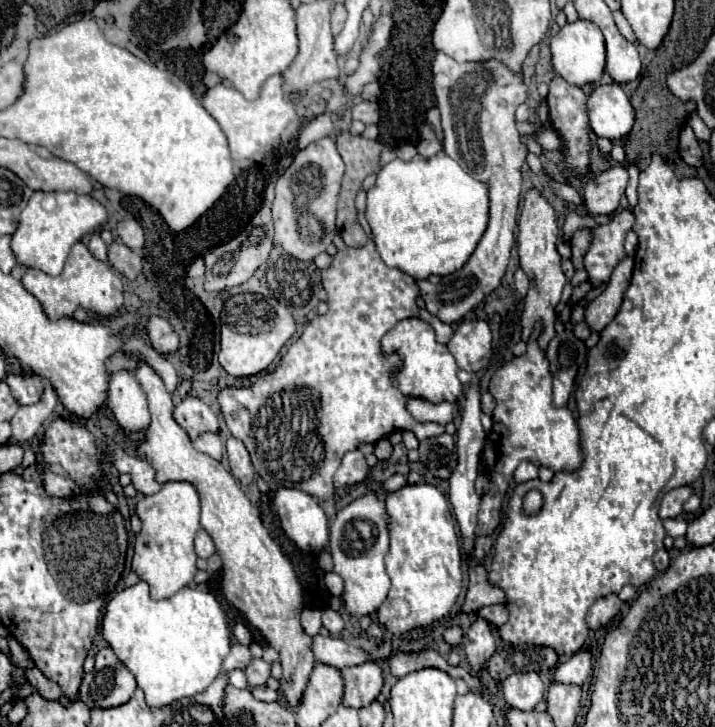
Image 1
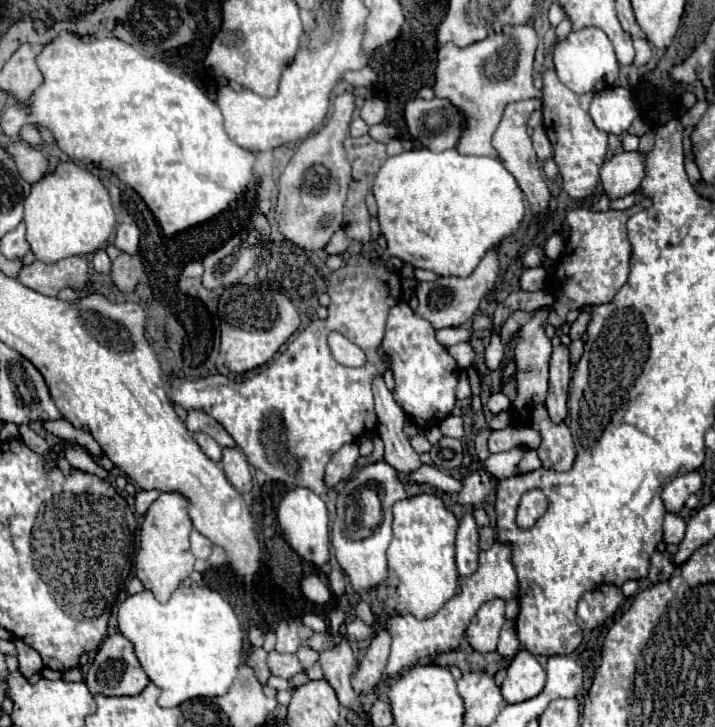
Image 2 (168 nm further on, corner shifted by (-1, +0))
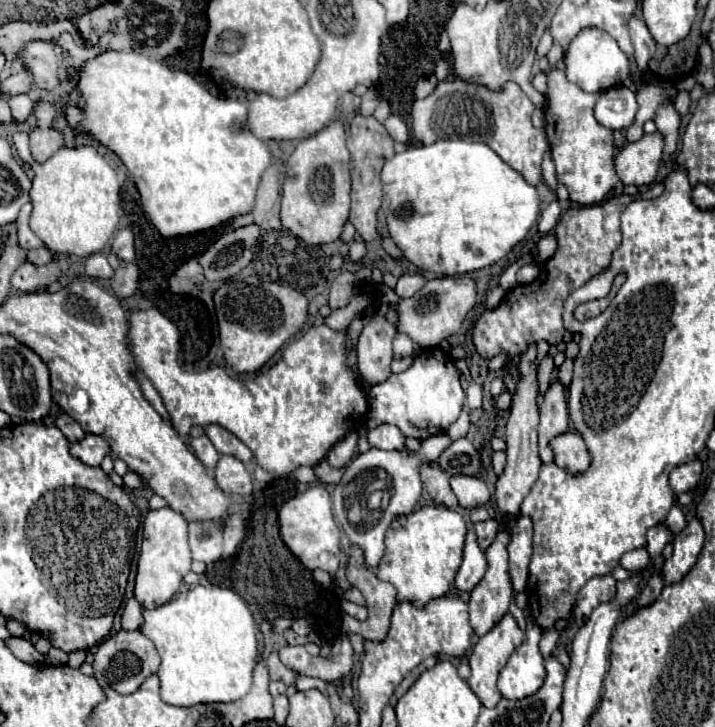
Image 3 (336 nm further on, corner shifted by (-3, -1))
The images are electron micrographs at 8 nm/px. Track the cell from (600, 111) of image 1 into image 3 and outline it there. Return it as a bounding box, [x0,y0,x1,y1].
[595,87,637,131]

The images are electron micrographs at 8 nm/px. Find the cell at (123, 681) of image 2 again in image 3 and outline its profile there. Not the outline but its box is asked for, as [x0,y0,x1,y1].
[93,629,159,695]

